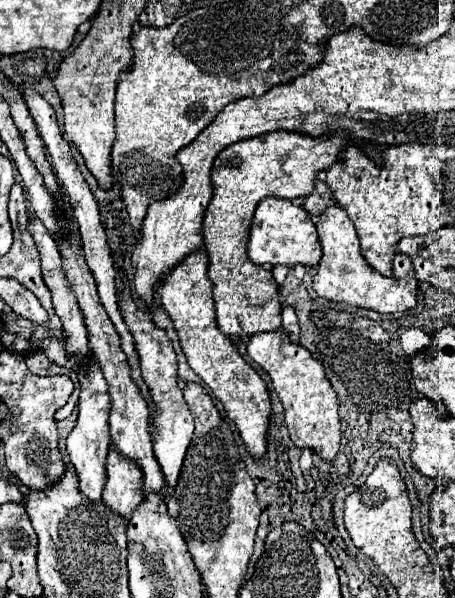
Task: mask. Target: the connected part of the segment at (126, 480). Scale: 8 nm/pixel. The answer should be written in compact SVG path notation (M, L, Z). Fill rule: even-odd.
M110 444L108 458L106 458L106 484L104 484L102 500L112 510L120 512L126 520L144 498L142 478L144 478L144 472L140 470L140 466L134 460L122 456Z

